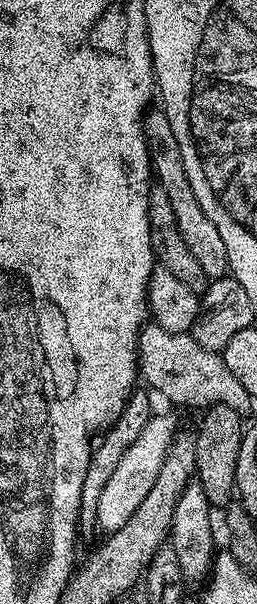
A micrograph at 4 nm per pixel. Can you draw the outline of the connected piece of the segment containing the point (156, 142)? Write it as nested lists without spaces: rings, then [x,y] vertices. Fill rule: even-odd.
[[[162,109],[148,110],[143,117],[143,132],[154,178],[158,186],[165,189],[165,197],[169,197],[169,205],[173,205],[173,214],[177,217],[177,229],[181,229],[181,237],[185,237],[185,245],[189,245],[201,269],[205,269],[208,280],[224,278],[229,271],[229,253],[225,249],[225,241],[221,241],[221,233],[217,233],[217,225],[209,221],[205,209],[201,209],[201,204],[197,202],[193,185],[189,185],[189,177],[185,173],[185,165],[181,157],[181,145],[177,145],[177,137],[173,137],[173,125],[169,125],[169,117]]]

